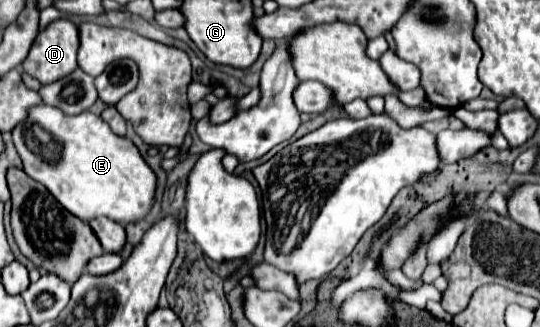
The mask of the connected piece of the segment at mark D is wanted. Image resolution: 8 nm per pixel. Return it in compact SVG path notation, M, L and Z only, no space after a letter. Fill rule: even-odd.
M70 19L48 23L32 43L22 71L36 77L42 85L54 83L74 71L78 51L78 27Z

